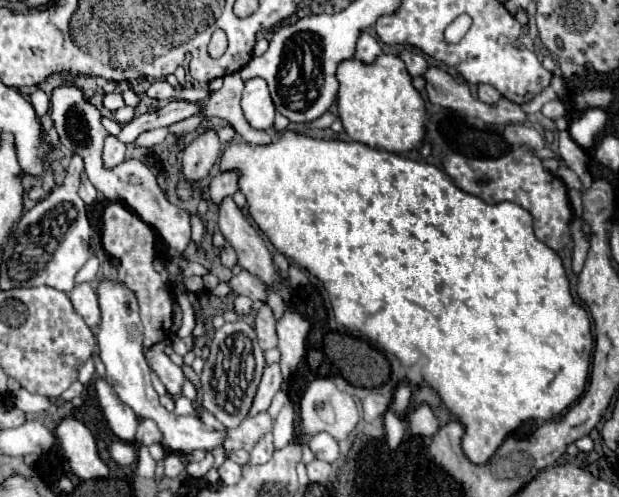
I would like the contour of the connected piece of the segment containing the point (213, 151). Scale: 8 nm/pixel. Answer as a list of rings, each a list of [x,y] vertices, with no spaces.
[[[207,128],[205,132],[197,134],[183,150],[183,174],[185,182],[177,186],[177,196],[181,200],[187,200],[191,196],[189,184],[197,182],[213,170],[213,164],[217,162],[221,152],[221,142],[215,128]]]

